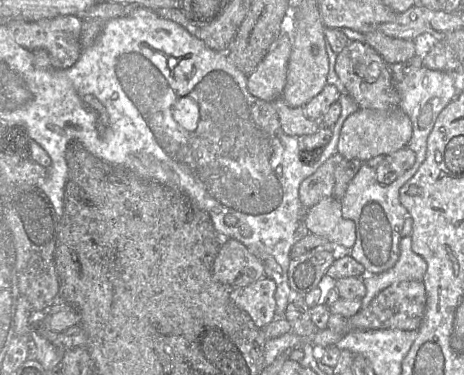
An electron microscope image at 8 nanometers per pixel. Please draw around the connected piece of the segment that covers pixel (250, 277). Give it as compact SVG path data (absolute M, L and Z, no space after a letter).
M223 239L212 274L215 280L232 289L248 286L266 277L261 261L236 239Z

